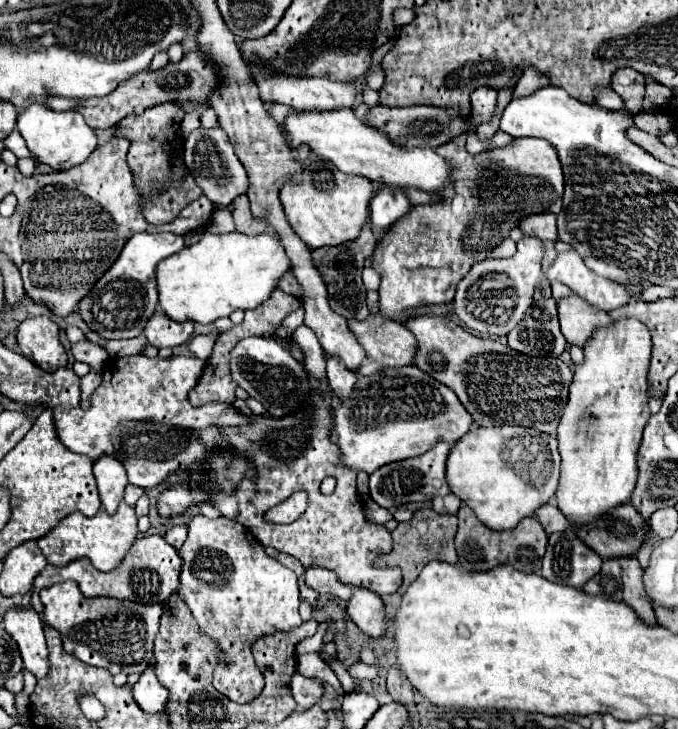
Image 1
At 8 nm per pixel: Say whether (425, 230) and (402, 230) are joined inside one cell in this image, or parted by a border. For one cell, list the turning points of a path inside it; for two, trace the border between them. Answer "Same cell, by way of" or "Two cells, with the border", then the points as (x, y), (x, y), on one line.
Same cell, by way of (412, 229)

